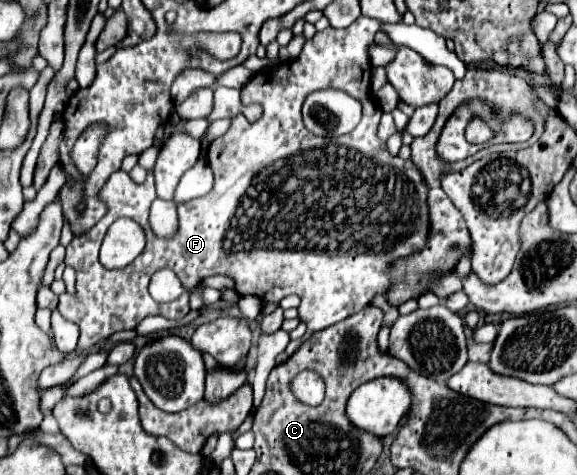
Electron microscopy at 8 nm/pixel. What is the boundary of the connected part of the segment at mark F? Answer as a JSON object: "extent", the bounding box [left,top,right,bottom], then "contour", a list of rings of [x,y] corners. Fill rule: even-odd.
{"extent":[58,16,430,355],"contour":[[[360,16],[352,26],[344,28],[344,30],[326,28],[326,30],[322,30],[322,32],[316,32],[314,38],[306,40],[306,44],[304,44],[304,48],[302,48],[302,52],[300,52],[300,56],[298,56],[296,60],[292,60],[292,62],[280,62],[280,64],[268,66],[268,68],[264,68],[262,72],[254,74],[254,78],[242,88],[242,96],[240,96],[240,98],[242,98],[242,104],[244,104],[244,106],[248,106],[248,104],[252,104],[252,102],[260,102],[260,104],[264,106],[264,116],[262,116],[256,124],[248,124],[242,114],[234,116],[230,130],[228,130],[224,136],[216,138],[216,140],[210,144],[210,148],[208,148],[208,162],[210,162],[210,166],[212,166],[212,170],[214,170],[214,190],[210,190],[210,192],[208,192],[206,196],[202,196],[202,198],[194,198],[194,200],[188,200],[188,202],[184,202],[184,204],[178,204],[178,232],[176,232],[172,238],[158,238],[158,236],[150,230],[148,212],[150,212],[150,204],[156,200],[154,174],[152,174],[152,170],[148,172],[148,178],[146,178],[142,184],[132,182],[132,178],[130,178],[124,170],[118,170],[118,172],[114,172],[114,176],[110,176],[110,180],[106,182],[106,188],[102,188],[102,200],[104,200],[106,206],[108,206],[108,214],[106,214],[96,226],[92,226],[92,230],[84,232],[84,234],[80,234],[80,236],[74,236],[72,242],[68,244],[68,248],[66,248],[66,264],[76,270],[76,292],[74,292],[74,294],[62,294],[62,296],[60,296],[60,306],[58,306],[58,310],[60,310],[60,314],[62,314],[66,320],[72,320],[72,322],[76,322],[76,324],[80,326],[80,332],[82,332],[82,334],[80,334],[80,342],[78,342],[78,352],[90,350],[94,344],[98,344],[100,340],[112,336],[114,332],[136,328],[146,316],[152,316],[152,314],[158,314],[158,316],[164,316],[164,318],[182,318],[182,316],[186,316],[188,310],[190,310],[190,293],[204,278],[214,276],[214,274],[232,276],[232,278],[236,280],[236,292],[240,292],[240,294],[254,294],[254,296],[258,296],[258,298],[262,300],[264,306],[270,304],[270,302],[280,302],[282,296],[288,296],[288,294],[292,294],[292,292],[302,298],[300,308],[298,308],[298,318],[300,318],[302,322],[306,322],[307,331],[300,339],[300,342],[288,344],[284,351],[288,355],[294,354],[294,352],[308,340],[308,336],[312,336],[314,332],[318,332],[318,330],[330,326],[330,324],[336,322],[336,320],[344,320],[344,318],[348,318],[348,316],[360,312],[362,308],[366,308],[368,304],[372,304],[372,300],[374,300],[376,294],[386,294],[386,292],[390,290],[390,278],[388,278],[388,274],[390,274],[390,268],[394,266],[394,262],[400,260],[400,258],[412,256],[412,254],[416,254],[416,252],[420,252],[420,250],[424,248],[424,244],[426,244],[426,240],[428,240],[428,232],[430,232],[430,212],[428,212],[428,202],[426,202],[426,200],[428,200],[428,186],[426,186],[426,182],[424,182],[424,178],[422,178],[418,166],[412,164],[412,160],[402,160],[400,156],[394,156],[394,164],[384,164],[384,160],[382,160],[382,156],[384,156],[388,150],[386,150],[386,142],[382,142],[382,140],[378,138],[378,134],[376,134],[376,128],[378,128],[378,122],[380,122],[380,116],[382,116],[382,108],[380,108],[380,104],[378,104],[374,98],[370,98],[372,66],[370,66],[370,58],[368,58],[368,46],[374,42],[374,34],[378,32],[378,28],[380,28],[380,22],[374,20],[374,18],[368,18],[368,16]],[[330,86],[334,86],[334,88],[338,88],[338,90],[344,90],[344,92],[348,92],[350,96],[356,96],[356,98],[364,104],[364,116],[362,116],[360,124],[354,128],[354,132],[344,134],[344,136],[338,136],[338,138],[320,138],[320,136],[314,136],[314,134],[310,134],[310,132],[306,130],[306,126],[302,124],[300,108],[302,108],[304,98],[306,98],[310,92],[322,90],[322,88],[330,88]],[[118,216],[128,216],[128,218],[136,220],[136,222],[144,228],[144,232],[146,232],[146,248],[144,248],[144,252],[142,252],[132,264],[128,264],[124,270],[108,270],[108,268],[104,268],[104,266],[100,264],[100,260],[98,260],[98,250],[100,250],[102,238],[104,238],[104,234],[106,234],[106,228],[108,228]],[[160,268],[172,268],[172,270],[178,274],[180,282],[182,282],[185,293],[182,294],[176,302],[160,304],[160,302],[156,302],[156,300],[150,300],[148,284],[150,284],[152,274],[154,274],[156,270],[160,270]]]}

